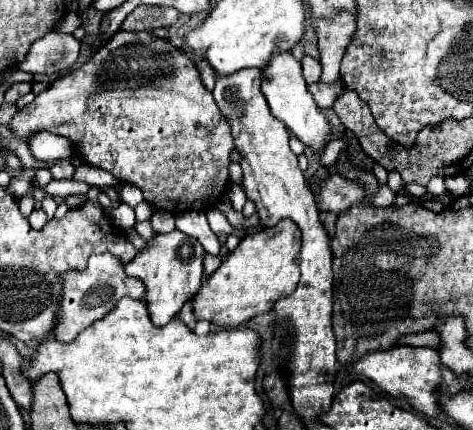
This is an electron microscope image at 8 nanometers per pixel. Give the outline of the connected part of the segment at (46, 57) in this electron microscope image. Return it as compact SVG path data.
M51 31L43 35L43 39L37 39L31 45L19 69L27 73L43 73L43 75L59 73L69 69L77 61L79 49L81 43L73 35Z

